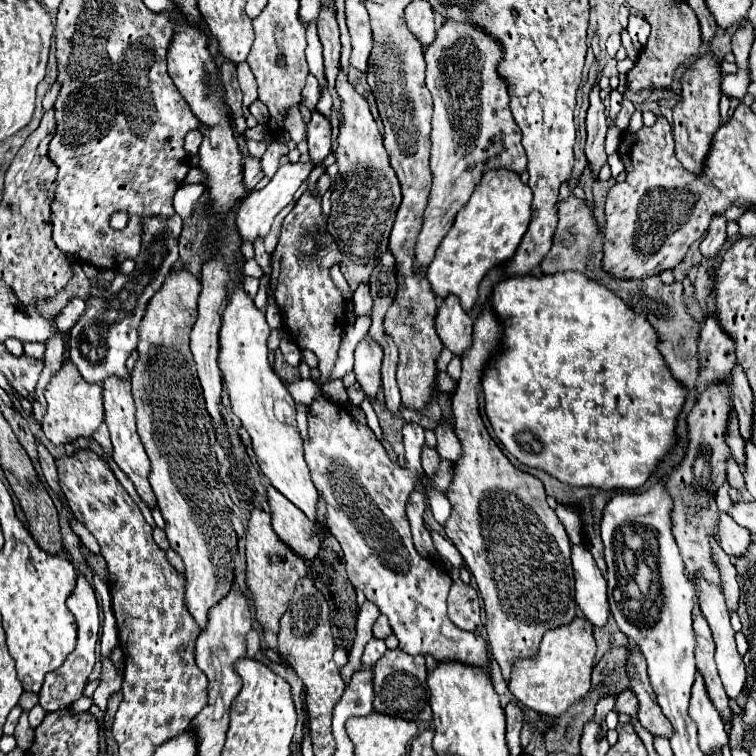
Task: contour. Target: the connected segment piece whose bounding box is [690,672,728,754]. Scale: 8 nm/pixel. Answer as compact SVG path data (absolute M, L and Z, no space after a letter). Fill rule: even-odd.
M696 672L696 680L692 686L690 718L698 724L698 742L704 754L712 754L714 750L720 750L728 742L724 722L708 698L706 684L700 672Z

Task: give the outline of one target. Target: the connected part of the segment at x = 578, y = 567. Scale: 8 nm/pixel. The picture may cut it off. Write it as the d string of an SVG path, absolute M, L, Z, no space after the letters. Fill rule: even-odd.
M572 546L572 566L574 566L574 596L576 604L584 612L584 618L592 624L602 628L608 622L608 592L606 592L606 578L600 574L596 560L584 546Z

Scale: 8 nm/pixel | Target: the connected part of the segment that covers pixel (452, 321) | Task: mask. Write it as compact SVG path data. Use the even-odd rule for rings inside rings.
M454 294L446 296L436 314L436 332L442 344L456 356L460 356L472 344L474 320L462 310Z

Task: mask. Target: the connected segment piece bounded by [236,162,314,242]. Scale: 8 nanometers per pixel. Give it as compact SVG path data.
M288 162L286 166L280 166L276 176L258 192L252 192L248 196L248 202L244 202L244 206L240 206L240 210L236 212L236 228L238 228L238 234L250 242L254 242L254 238L264 238L268 232L270 232L270 226L272 226L272 220L276 218L276 214L288 206L296 194L296 190L300 188L300 184L308 178L308 174L312 172L314 164L312 162Z

